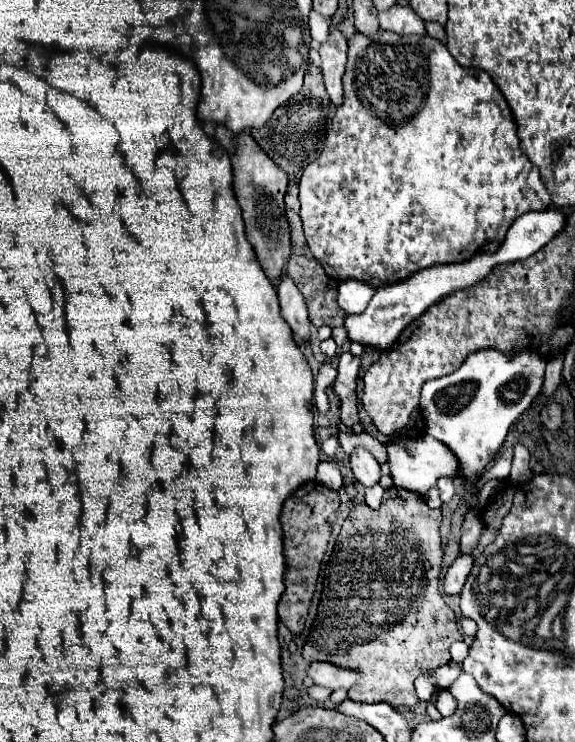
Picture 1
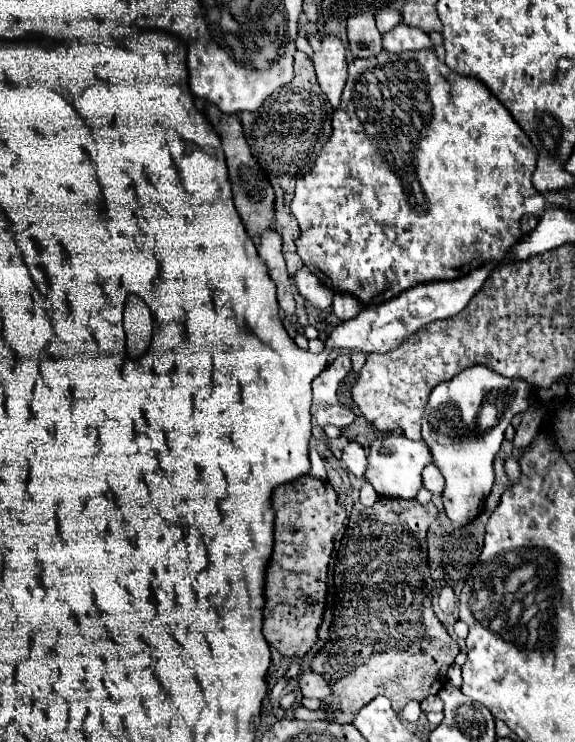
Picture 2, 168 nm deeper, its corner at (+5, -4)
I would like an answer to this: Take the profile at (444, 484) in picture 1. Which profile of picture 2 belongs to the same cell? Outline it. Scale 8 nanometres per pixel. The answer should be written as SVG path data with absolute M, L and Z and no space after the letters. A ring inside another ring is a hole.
M432 462L422 470L422 480L424 480L424 486L432 494L442 494L442 490L444 490L444 478L442 478L440 470Z

